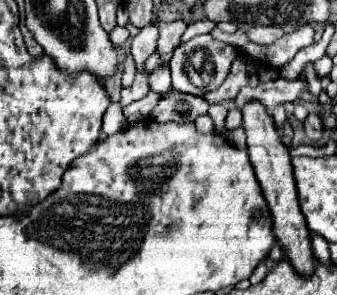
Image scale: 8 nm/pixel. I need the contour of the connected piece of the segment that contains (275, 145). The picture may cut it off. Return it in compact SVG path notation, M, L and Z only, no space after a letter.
M257 99L245 103L241 107L243 111L243 129L247 135L247 153L253 163L257 181L261 185L261 191L267 199L267 205L273 215L273 233L279 241L279 245L285 249L287 259L297 269L297 273L309 275L313 273L313 249L309 239L307 223L303 221L303 213L299 209L299 201L295 197L295 179L291 177L291 155L289 149L281 141L281 133L273 123L273 117L267 113L265 105Z

